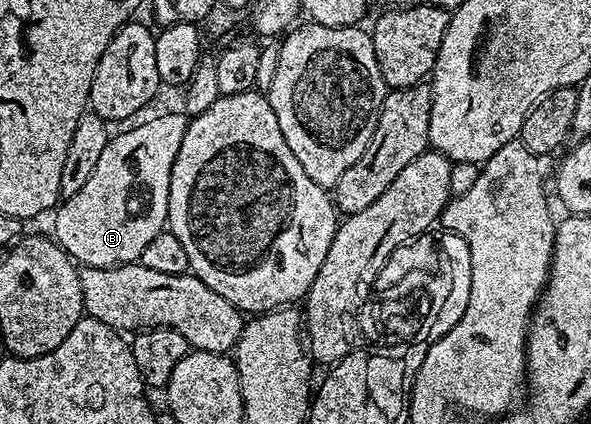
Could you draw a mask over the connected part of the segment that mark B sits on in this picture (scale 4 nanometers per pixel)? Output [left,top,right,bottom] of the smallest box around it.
[54,112,189,268]

